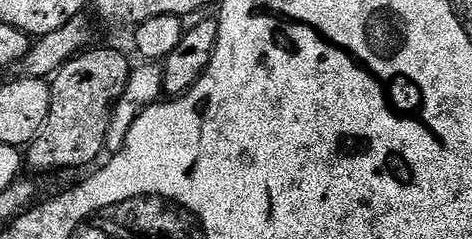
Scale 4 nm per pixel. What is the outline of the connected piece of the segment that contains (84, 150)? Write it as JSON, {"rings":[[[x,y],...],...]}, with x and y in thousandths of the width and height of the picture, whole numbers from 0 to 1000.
{"rings":[[[201,201],[167,218],[106,326],[104,481],[81,565],[55,611],[59,695],[74,707],[167,707],[174,690],[199,695],[220,653],[235,469],[273,347],[282,272],[269,259],[265,226],[244,205]]]}

